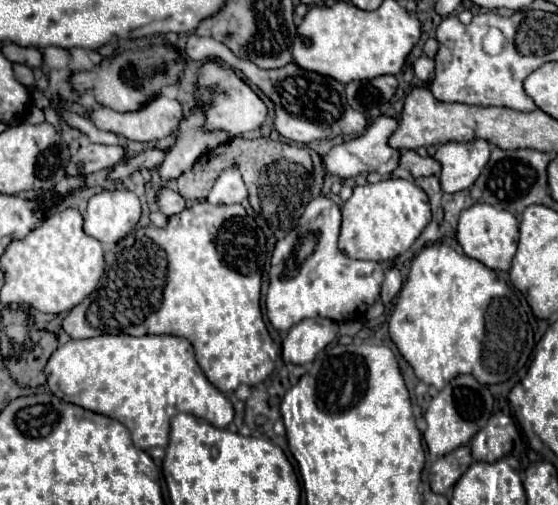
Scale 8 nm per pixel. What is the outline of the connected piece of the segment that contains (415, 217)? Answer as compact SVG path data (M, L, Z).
M386 179L354 187L352 197L342 205L342 233L338 247L350 259L388 261L406 253L430 223L426 193L406 179Z

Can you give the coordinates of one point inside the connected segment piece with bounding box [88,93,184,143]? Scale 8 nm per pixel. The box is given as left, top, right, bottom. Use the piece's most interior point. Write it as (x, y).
(160, 118)

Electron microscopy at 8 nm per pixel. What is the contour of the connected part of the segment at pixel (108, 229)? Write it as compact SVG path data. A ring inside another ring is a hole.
M128 189L100 191L88 201L84 233L104 245L124 239L140 221L140 201Z

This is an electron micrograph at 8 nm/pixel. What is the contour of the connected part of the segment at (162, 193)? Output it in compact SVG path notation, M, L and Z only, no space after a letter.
M162 187L158 191L158 197L156 197L158 205L160 205L160 211L164 215L176 215L176 213L182 213L186 209L186 201L180 197L180 193L168 189L168 187Z

